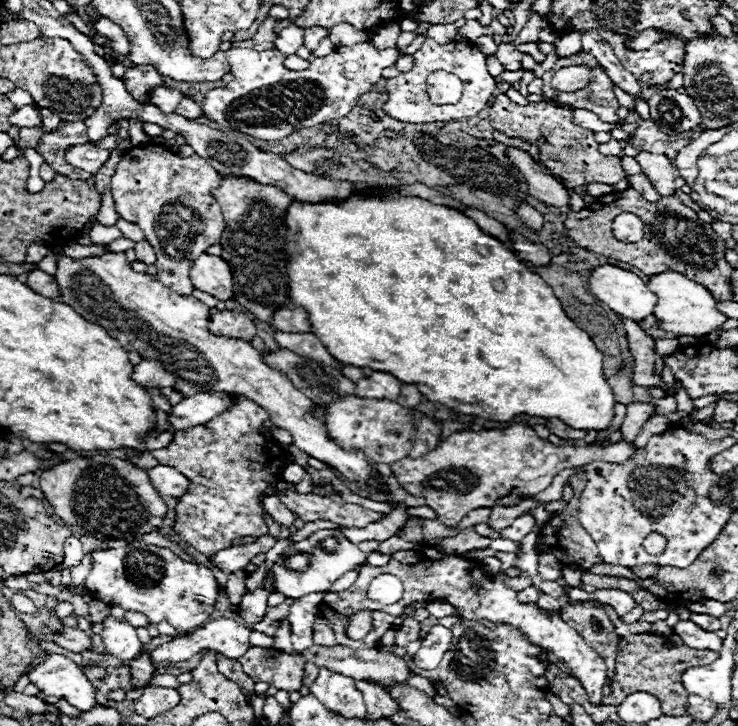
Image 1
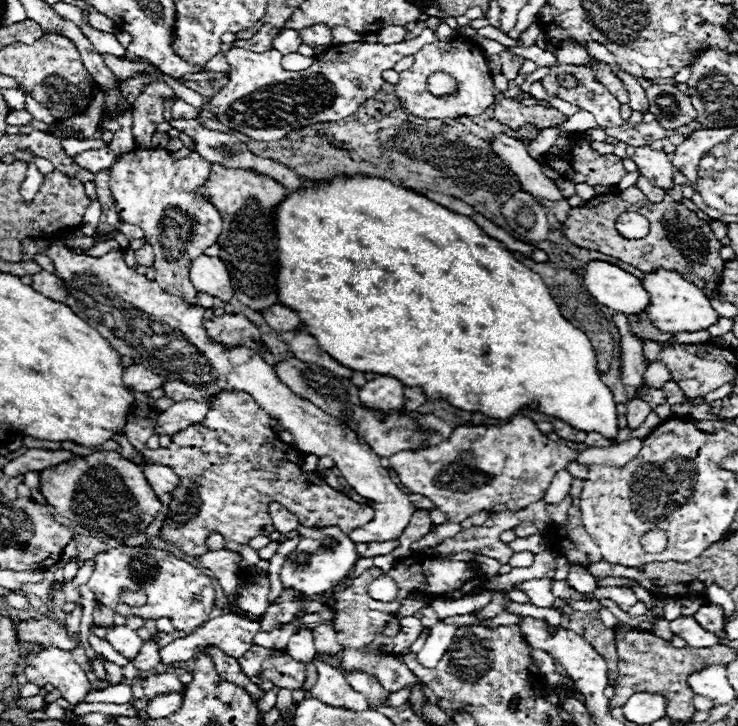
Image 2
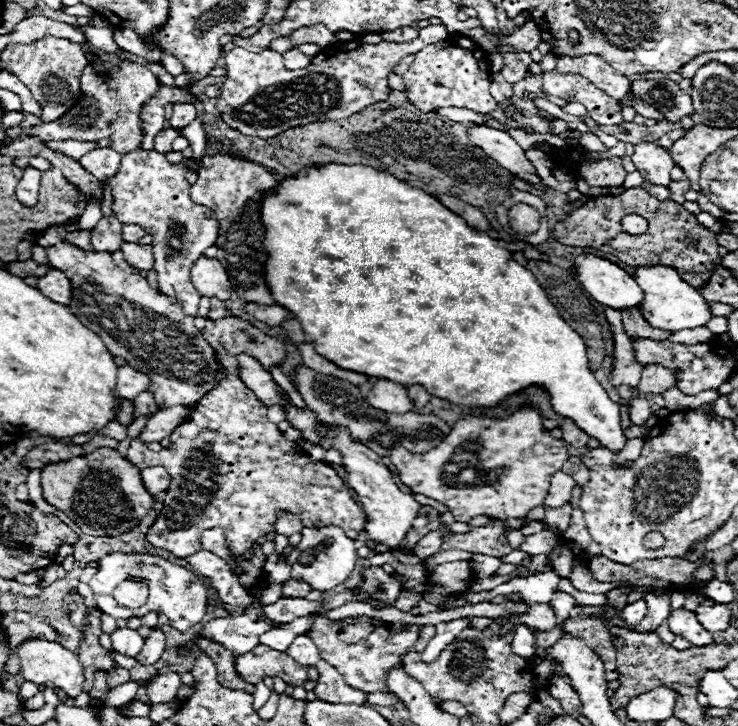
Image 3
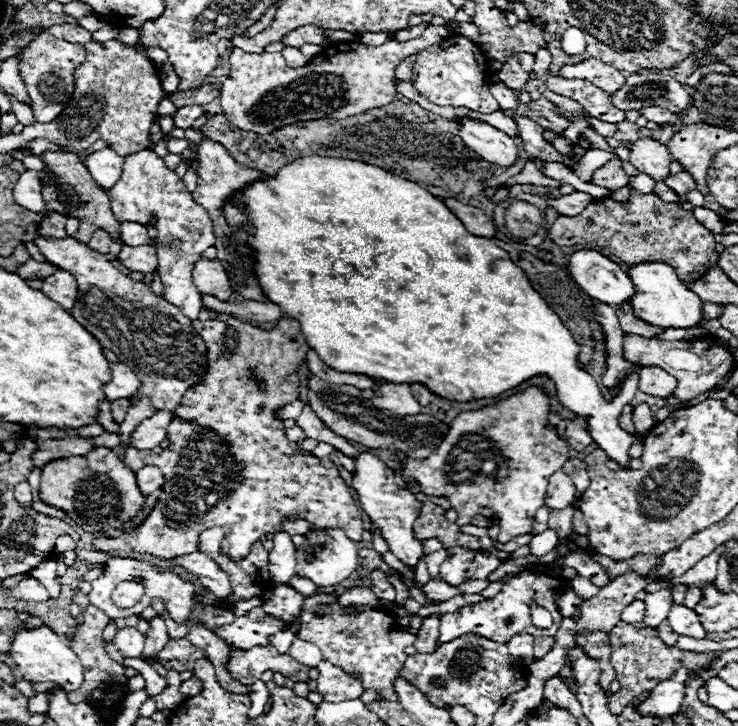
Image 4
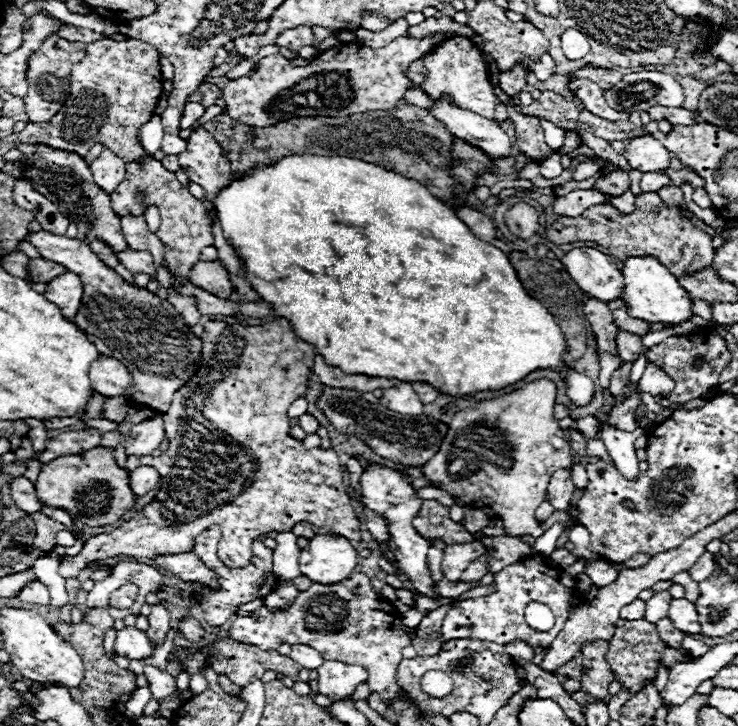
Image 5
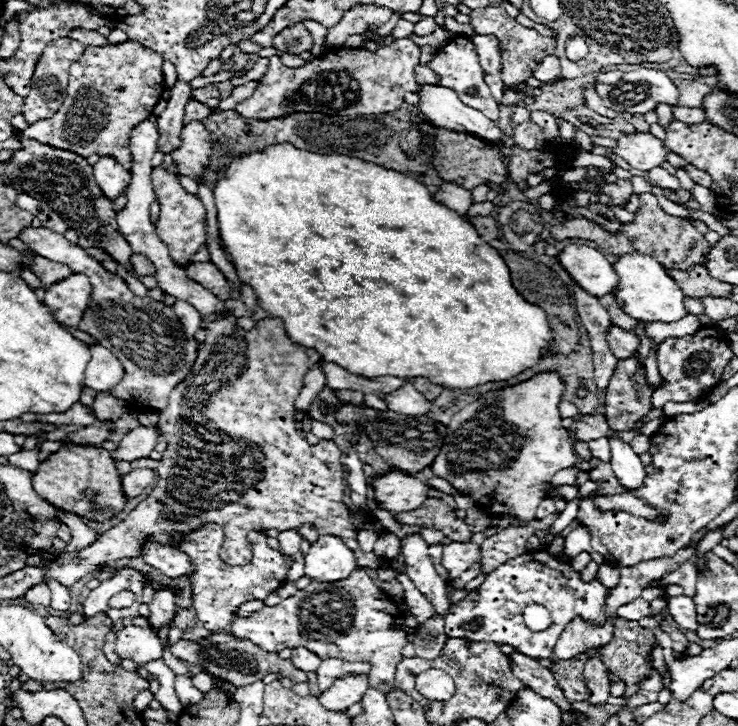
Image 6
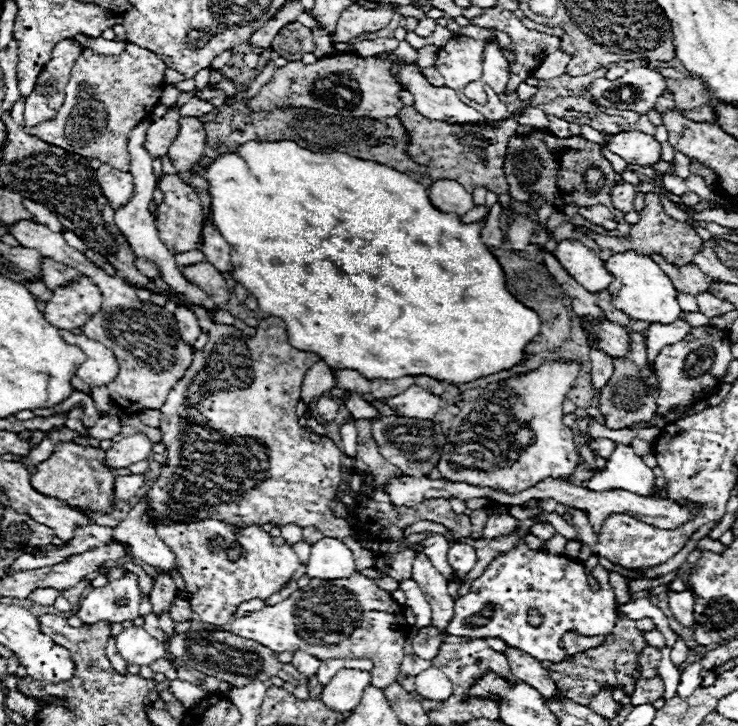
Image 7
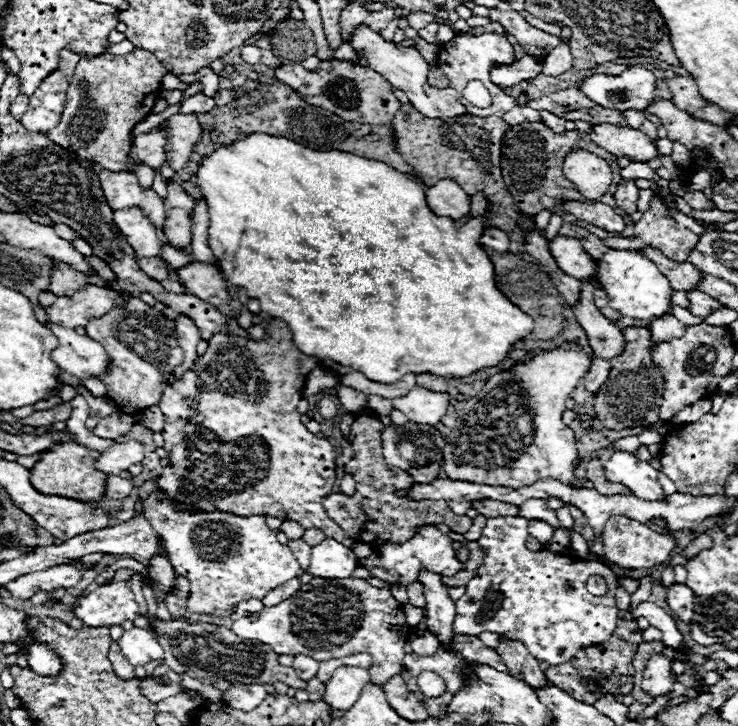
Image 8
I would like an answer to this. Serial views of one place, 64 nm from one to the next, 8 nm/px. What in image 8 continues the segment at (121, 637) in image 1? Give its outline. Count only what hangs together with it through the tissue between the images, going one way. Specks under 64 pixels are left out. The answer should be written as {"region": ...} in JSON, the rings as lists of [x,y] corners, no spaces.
{"region":[[[132,628],[122,634],[118,640],[122,654],[132,666],[146,666],[152,660],[162,660],[164,650],[154,638],[152,632],[142,630],[142,628]]]}

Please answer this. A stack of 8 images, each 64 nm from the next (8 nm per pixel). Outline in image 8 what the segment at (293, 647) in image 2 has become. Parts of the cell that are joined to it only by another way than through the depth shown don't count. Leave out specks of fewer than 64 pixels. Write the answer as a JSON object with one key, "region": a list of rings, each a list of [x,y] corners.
{"region":[[[296,654],[292,668],[296,670],[296,674],[298,674],[300,680],[310,680],[310,678],[314,678],[316,672],[318,672],[318,662],[316,662],[314,658],[310,658],[310,656]]]}

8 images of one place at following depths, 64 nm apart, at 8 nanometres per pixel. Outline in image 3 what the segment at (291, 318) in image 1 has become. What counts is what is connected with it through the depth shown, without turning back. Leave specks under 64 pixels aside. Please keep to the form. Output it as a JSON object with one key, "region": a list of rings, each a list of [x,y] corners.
{"region":[[[248,302],[248,304],[244,306],[244,310],[246,310],[250,316],[254,316],[256,320],[266,322],[266,324],[270,324],[270,326],[280,326],[286,318],[294,318],[288,310],[284,310],[284,308],[282,308],[282,306],[278,306],[278,304],[264,306],[264,304]]]}

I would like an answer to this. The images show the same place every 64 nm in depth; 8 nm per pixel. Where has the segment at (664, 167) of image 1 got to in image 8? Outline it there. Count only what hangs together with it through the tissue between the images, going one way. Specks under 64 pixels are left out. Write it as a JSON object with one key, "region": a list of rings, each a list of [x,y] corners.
{"region":[[[592,124],[590,140],[614,156],[632,158],[632,162],[646,162],[658,154],[656,144],[646,134],[628,126]]]}

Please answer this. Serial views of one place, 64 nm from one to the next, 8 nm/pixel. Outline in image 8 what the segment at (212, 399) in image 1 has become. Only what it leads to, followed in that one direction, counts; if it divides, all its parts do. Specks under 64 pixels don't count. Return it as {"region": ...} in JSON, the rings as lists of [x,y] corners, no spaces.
{"region":[[[124,442],[124,444],[114,444],[108,450],[104,450],[96,462],[94,468],[98,472],[104,472],[108,476],[118,476],[120,472],[128,470],[128,466],[138,464],[144,458],[144,448],[138,442]]]}

